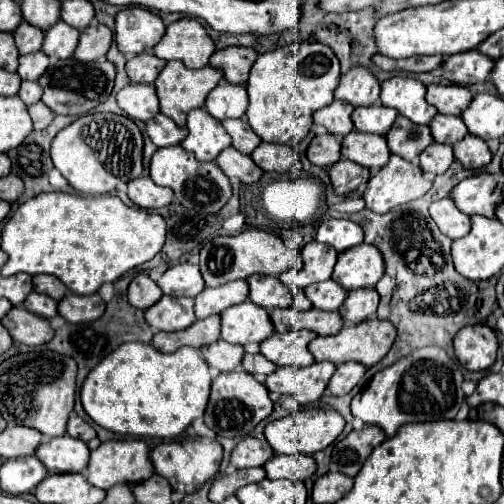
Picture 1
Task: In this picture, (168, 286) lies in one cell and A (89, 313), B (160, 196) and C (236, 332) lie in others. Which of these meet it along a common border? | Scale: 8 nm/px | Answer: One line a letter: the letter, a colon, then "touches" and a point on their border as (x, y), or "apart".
A: apart
B: apart
C: apart

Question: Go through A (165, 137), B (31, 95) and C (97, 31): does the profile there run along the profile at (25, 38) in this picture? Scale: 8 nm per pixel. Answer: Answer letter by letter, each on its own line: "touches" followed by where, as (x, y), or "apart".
A: apart
B: apart
C: apart

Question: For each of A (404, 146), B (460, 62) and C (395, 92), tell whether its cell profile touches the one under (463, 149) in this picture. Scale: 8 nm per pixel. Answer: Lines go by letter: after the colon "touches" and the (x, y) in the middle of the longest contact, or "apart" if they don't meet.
A: apart
B: apart
C: apart

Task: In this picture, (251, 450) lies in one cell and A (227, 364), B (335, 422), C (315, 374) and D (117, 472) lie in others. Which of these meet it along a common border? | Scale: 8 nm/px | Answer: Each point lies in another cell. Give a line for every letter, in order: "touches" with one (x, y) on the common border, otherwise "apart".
A: apart
B: touches (269, 445)
C: apart
D: apart

